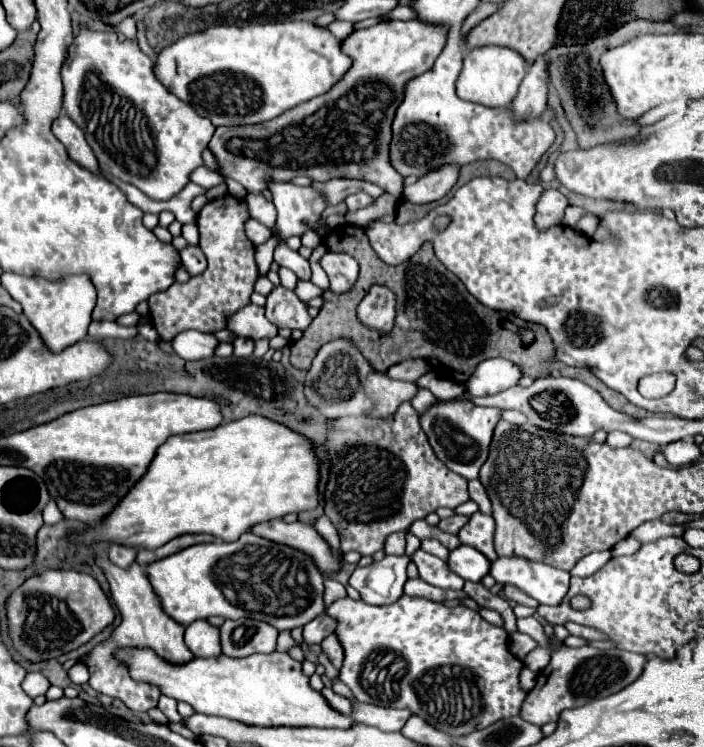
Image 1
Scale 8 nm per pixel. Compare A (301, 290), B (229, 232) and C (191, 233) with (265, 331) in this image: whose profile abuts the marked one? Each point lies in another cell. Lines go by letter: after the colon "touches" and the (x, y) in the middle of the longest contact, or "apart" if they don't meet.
A: apart
B: touches (233, 313)
C: apart

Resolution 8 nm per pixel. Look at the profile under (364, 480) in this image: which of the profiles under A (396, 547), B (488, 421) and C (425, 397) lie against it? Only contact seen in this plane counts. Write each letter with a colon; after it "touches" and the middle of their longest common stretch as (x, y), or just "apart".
A: touches (393, 533)
B: touches (436, 454)
C: touches (413, 407)

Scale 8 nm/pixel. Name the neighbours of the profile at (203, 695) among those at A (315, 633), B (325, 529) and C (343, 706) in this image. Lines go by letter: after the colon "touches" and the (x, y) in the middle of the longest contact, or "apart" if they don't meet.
A: apart
B: apart
C: touches (332, 707)

